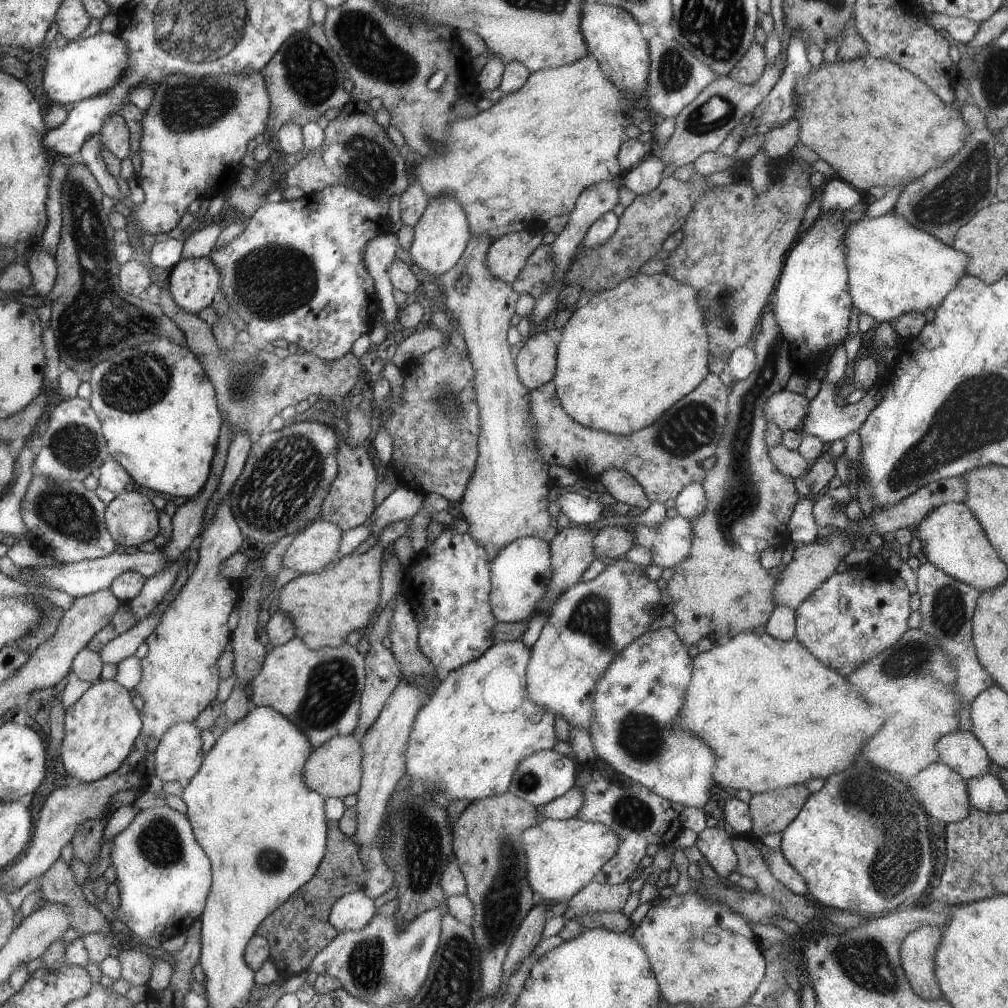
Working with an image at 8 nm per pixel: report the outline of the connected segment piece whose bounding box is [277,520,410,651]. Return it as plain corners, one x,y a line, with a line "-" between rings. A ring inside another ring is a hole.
409,520
390,522
382,529
375,544
359,555
335,558
333,568
317,573
302,573
283,585
279,595
278,610
292,618
294,634
307,648
318,651
321,647
338,647
353,630
369,624
369,612
373,614
379,602
379,564
384,549
397,537
405,535

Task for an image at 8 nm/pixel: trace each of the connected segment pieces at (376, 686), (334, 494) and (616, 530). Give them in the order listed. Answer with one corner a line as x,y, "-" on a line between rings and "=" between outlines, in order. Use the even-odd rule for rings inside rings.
389,599
382,611
379,612
375,619
375,624
371,626
367,634
364,635
366,641
369,643
369,651
365,654
365,691
362,694
362,708
359,712
358,726
354,728
353,735
359,742
361,737
365,734
368,726
373,724
377,715
381,712
387,697
392,693
392,690
397,686
400,670
397,661
393,658
393,654
389,649
385,649
381,645
381,639
388,635
389,621
394,611
394,600
=
343,441
337,445
336,449
338,474
334,482
330,484
326,498
322,500
319,518
331,521
343,530
349,530
361,524
373,510
373,492
377,486
377,476
375,476
373,462
363,446
352,447
=
612,525
597,530
592,540
594,558
613,558
622,556
632,545
634,536
623,526

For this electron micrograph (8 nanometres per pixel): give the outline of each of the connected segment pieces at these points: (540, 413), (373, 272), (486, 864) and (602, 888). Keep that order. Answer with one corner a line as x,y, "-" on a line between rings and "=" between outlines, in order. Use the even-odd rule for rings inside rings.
710,373
693,391
683,396
665,412
662,412
662,415
654,423
628,435
614,435
599,429
586,427
572,419
563,410
559,396
556,395
556,386
552,382
530,389
529,392
531,420
536,422
536,445
542,461
547,464
565,466
573,472
575,470
579,472
579,454
581,454
581,464
585,468
583,476
587,476
587,478
591,478
593,474
599,476
608,468
623,469
642,485
649,501
661,504
669,498
674,499
691,482
702,484
707,471
701,468
700,463
714,454
715,447
722,438
723,424
726,424
725,412
728,411
728,402
725,402
725,398
729,398
727,388
719,382
716,374
=
385,232
374,236
363,249
363,260
367,272
375,280
375,292
379,306
383,310
384,322
392,322
397,316
397,304
393,301
391,292
393,287
388,277
388,266
394,261
397,250
397,237
393,233
=
508,790
485,799
472,801
464,808
457,820
452,822
452,854
466,884
465,895
473,904
474,913
469,924
478,944
480,958
480,985
478,994
481,999
495,998
503,979
503,968
514,932
518,930
526,912
533,907
533,892
526,879
526,856
522,845
522,832
537,824
537,808
521,800
=
593,878
566,900
566,909
562,917
566,921
585,913
619,911
629,893
629,886
624,881
623,884
606,885

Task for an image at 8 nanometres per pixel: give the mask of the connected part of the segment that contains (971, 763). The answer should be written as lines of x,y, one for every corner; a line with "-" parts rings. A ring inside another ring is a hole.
970,730
943,735
936,743
939,760
965,780
987,774
990,757
986,748

